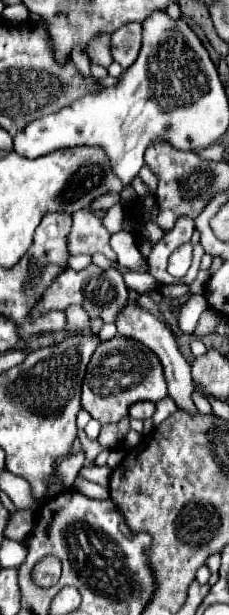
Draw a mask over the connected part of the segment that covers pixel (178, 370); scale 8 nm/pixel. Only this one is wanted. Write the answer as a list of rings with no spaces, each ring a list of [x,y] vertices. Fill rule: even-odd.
[[[129,303],[129,305],[121,311],[121,315],[119,315],[119,319],[117,319],[117,331],[119,331],[119,335],[123,335],[123,337],[131,337],[131,339],[135,339],[135,341],[141,341],[145,347],[149,347],[149,349],[161,359],[163,369],[165,369],[165,379],[167,379],[167,385],[169,385],[169,395],[175,399],[175,403],[177,403],[179,409],[195,415],[195,413],[197,413],[197,407],[195,407],[195,403],[193,403],[195,383],[193,383],[193,379],[191,379],[191,365],[189,365],[189,363],[185,361],[185,357],[179,353],[177,341],[175,341],[173,333],[167,329],[167,325],[165,325],[159,317],[155,317],[155,315],[147,313],[145,309],[137,307],[135,303]]]

